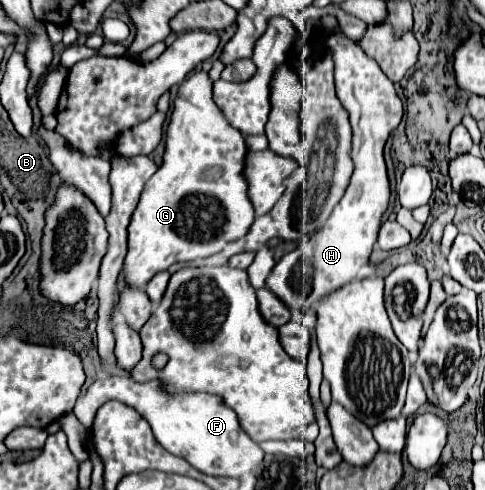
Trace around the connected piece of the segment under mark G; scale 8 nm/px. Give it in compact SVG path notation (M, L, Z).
M193 71L179 85L165 137L161 167L147 181L129 223L129 251L121 277L129 287L145 287L173 263L211 257L231 241L247 235L255 209L247 195L245 139L227 127L211 99L213 81L205 71Z

